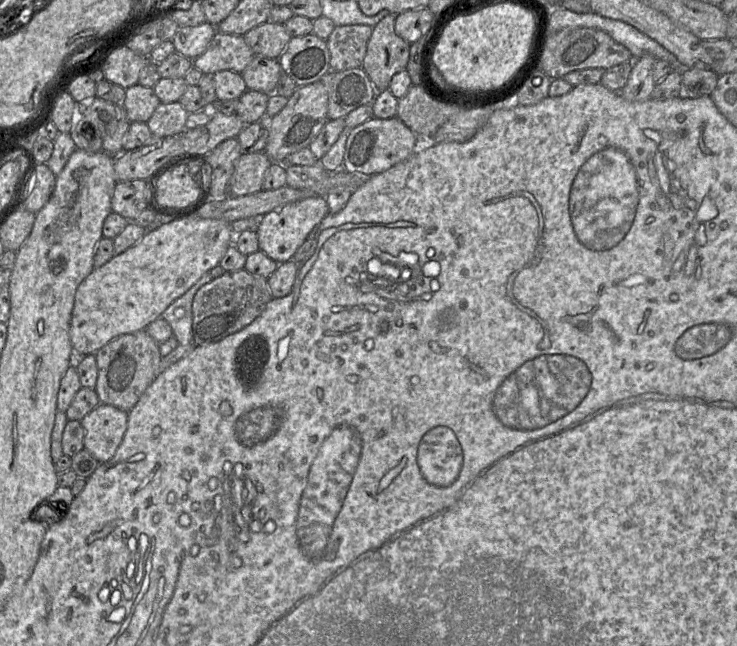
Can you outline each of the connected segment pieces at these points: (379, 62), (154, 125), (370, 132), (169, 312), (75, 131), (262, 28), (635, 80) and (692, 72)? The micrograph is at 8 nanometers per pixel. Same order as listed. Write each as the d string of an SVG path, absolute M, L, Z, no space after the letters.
M396 16L384 17L373 27L368 41L362 68L377 91L388 89L392 77L408 64L410 44L396 34Z
M179 101L160 103L146 124L154 138L179 135L186 129L188 114Z
M372 117L353 128L349 134L342 169L348 172L376 175L408 159L419 147L418 136L398 117L389 119Z
M210 272L205 273L185 294L176 299L161 314L173 330L173 336L164 343L159 344L161 357L167 356L179 344L193 344L192 321L192 303L197 291L204 285L213 280Z
M94 97L88 101L77 103L77 110L73 116L73 126L69 132L76 149L91 153L106 153L117 157L123 152L123 137L131 122L126 118L121 105L116 105Z
M265 22L243 35L254 55L278 59L291 40L284 24Z
M644 54L633 60L633 67L625 86L619 91L620 95L627 101L645 101L651 98L656 85L653 79L653 67L657 59Z
M709 67L684 69L679 91L681 98L710 96L716 88L719 76Z

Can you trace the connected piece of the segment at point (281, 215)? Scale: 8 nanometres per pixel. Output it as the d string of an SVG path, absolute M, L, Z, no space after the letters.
M314 196L286 204L258 219L256 233L259 248L278 264L292 260L308 235L330 213L325 196Z

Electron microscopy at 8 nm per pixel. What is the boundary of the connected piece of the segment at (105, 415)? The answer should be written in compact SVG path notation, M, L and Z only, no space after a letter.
M100 403L81 421L85 430L84 449L99 463L110 460L127 430L128 412Z

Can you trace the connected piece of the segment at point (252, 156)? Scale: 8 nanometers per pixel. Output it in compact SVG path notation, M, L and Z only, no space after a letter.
M265 152L243 153L236 160L228 184L228 196L244 196L262 190L265 173L272 162Z

